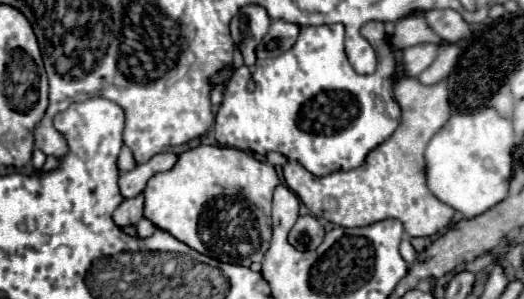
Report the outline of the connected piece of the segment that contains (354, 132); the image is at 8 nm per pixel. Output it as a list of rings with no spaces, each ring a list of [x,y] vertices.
[[[369,21],[361,27],[361,35],[371,43],[377,53],[377,71],[373,75],[359,75],[347,61],[343,37],[345,27],[341,23],[335,25],[319,25],[319,27],[301,27],[299,41],[287,53],[281,53],[273,59],[259,59],[253,67],[251,77],[255,79],[257,89],[247,93],[247,77],[249,69],[237,69],[227,85],[225,99],[217,111],[215,119],[215,139],[219,145],[235,147],[241,151],[253,151],[265,157],[269,151],[283,153],[287,159],[299,161],[309,173],[315,177],[329,175],[333,171],[349,171],[361,167],[367,155],[387,141],[399,125],[401,109],[393,99],[393,83],[389,77],[395,71],[395,57],[389,49],[389,37],[385,35],[381,21]]]

